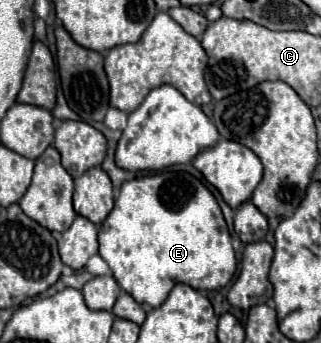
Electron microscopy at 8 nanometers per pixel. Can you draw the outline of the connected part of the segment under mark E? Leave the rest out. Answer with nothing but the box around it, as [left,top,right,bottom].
[99,169,237,309]

